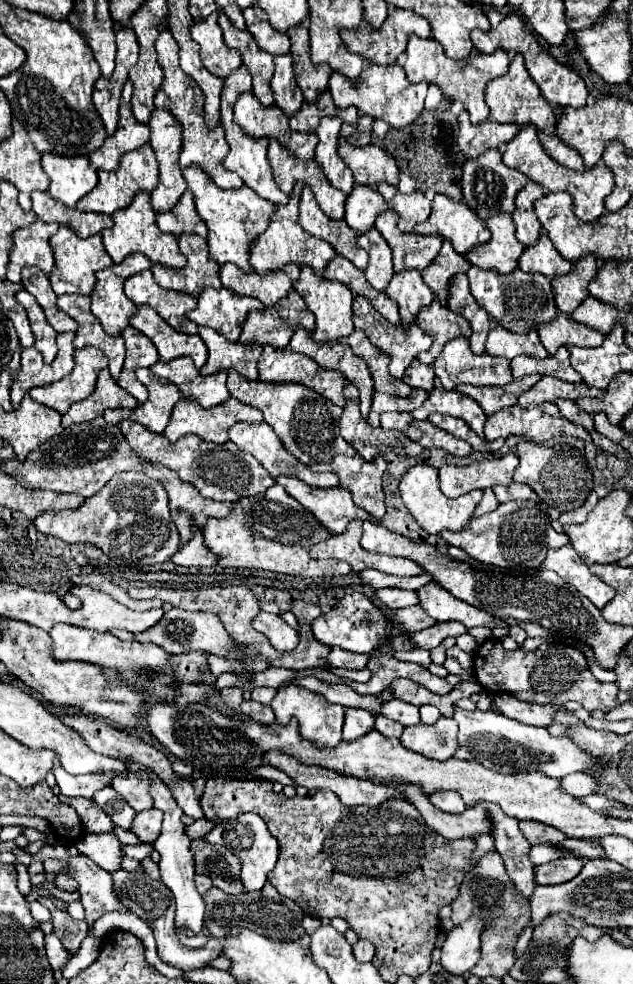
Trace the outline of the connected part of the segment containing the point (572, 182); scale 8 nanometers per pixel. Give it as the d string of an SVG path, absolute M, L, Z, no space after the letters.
M524 126L516 138L512 142L508 142L506 152L502 156L504 164L508 168L520 170L522 174L526 174L532 182L538 182L544 192L568 192L572 194L574 200L574 214L582 220L582 222L594 222L596 218L600 218L604 214L604 198L614 190L614 174L610 168L606 168L604 164L598 164L596 168L584 170L584 172L574 172L568 170L560 164L556 164L540 146L538 136L536 136L536 128L534 126Z

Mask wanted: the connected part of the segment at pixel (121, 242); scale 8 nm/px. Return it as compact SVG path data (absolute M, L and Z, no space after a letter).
M144 192L136 194L136 198L132 200L132 204L128 208L112 214L112 220L114 220L114 228L102 232L102 242L104 242L106 252L112 256L112 260L116 264L120 264L130 254L140 252L140 254L148 256L148 260L152 264L160 264L160 266L168 266L168 268L186 266L186 258L178 250L178 238L172 234L164 234L156 226L156 214L150 206L150 194L144 194Z

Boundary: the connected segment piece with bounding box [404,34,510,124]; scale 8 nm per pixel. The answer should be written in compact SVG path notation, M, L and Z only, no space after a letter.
M412 34L412 38L408 40L408 48L406 48L406 76L410 82L428 82L428 84L436 84L444 98L448 98L450 102L462 102L464 108L470 114L470 122L472 124L480 124L488 118L488 104L484 102L484 88L486 82L498 76L504 76L508 72L508 54L504 50L496 50L490 56L468 56L468 60L450 60L444 54L444 48L440 46L440 42L436 42L434 38L418 38Z

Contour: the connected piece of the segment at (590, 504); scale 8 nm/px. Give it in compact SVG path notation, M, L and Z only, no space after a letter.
M592 492L592 494L588 496L588 500L586 500L586 502L584 502L580 508L564 512L564 514L560 516L560 524L582 524L582 522L586 520L588 512L590 512L590 510L596 506L596 502L598 502L598 496Z

